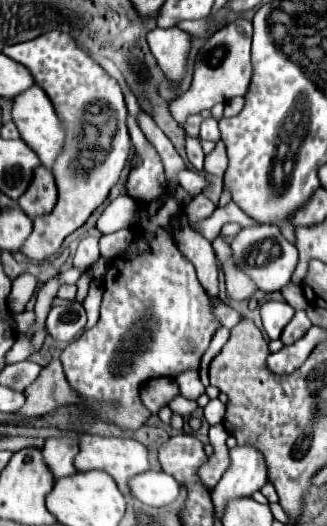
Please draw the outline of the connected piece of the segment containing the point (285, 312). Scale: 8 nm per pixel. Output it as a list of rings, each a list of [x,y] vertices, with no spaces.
[[[266,302],[262,308],[262,322],[264,322],[264,330],[268,334],[270,340],[278,340],[282,328],[292,320],[294,316],[294,308],[286,302]]]

